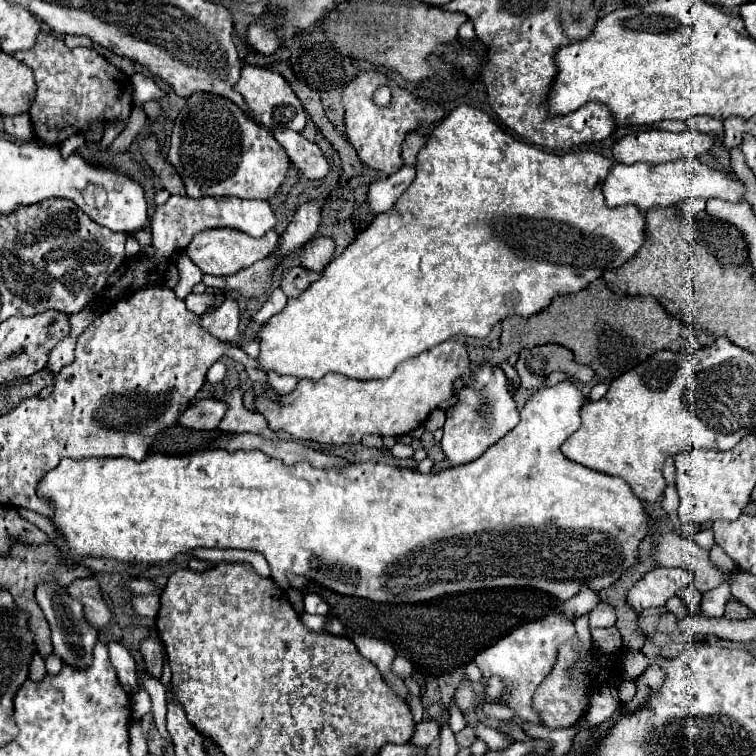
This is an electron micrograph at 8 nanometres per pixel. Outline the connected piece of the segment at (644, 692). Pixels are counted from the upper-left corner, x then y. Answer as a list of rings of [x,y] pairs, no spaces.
[[[634,681],[637,691],[633,699],[625,704],[623,704],[623,710],[622,712],[632,711],[636,710],[647,703],[647,699],[650,693],[649,687],[639,681]]]

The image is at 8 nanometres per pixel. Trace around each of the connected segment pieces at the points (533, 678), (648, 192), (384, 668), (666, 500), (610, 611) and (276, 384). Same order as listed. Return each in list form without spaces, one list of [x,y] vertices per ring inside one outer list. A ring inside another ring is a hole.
[[[548,615],[544,619],[532,621],[532,623],[526,623],[518,629],[514,629],[510,635],[502,637],[498,643],[494,643],[492,647],[488,647],[486,651],[482,651],[474,657],[474,663],[482,671],[482,691],[486,691],[492,675],[498,675],[502,679],[504,693],[502,693],[500,703],[508,705],[514,711],[514,717],[508,719],[510,727],[522,729],[524,723],[542,725],[540,713],[534,709],[532,699],[534,699],[534,693],[540,687],[540,683],[552,673],[552,667],[558,661],[558,649],[566,641],[578,643],[574,621],[570,621],[564,615]]]
[[[678,159],[660,165],[648,163],[634,163],[634,165],[614,165],[608,177],[602,183],[602,193],[608,207],[620,205],[636,205],[640,211],[646,211],[656,205],[674,205],[690,197],[720,197],[728,201],[736,201],[744,197],[744,183],[740,179],[726,177],[718,169],[700,163],[698,159]]]
[[[354,635],[352,641],[354,641],[356,649],[358,649],[368,661],[372,661],[372,663],[378,667],[378,671],[380,671],[380,675],[384,677],[384,681],[388,683],[388,687],[392,687],[392,691],[398,693],[398,697],[408,705],[406,685],[404,685],[404,681],[400,681],[400,677],[398,677],[398,675],[394,673],[394,669],[392,669],[392,661],[394,661],[394,657],[396,657],[396,651],[394,651],[388,643],[378,641],[378,639],[374,639],[374,637]]]
[[[666,486],[663,493],[662,506],[668,514],[677,513],[679,507],[679,497],[675,486]]]
[[[602,601],[598,607],[590,611],[590,627],[614,627],[616,611],[610,603]]]
[[[268,375],[268,381],[270,381],[270,385],[272,385],[272,389],[274,389],[274,393],[276,393],[278,397],[292,393],[292,391],[296,389],[296,385],[298,385],[298,381],[296,381],[294,377],[278,377],[278,375]]]

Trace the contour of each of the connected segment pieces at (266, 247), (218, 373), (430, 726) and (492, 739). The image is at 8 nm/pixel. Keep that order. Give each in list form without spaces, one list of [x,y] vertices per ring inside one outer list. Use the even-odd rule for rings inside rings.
[[[210,229],[210,231],[200,231],[200,235],[194,235],[192,243],[186,247],[186,253],[188,257],[194,261],[196,267],[200,267],[202,273],[206,275],[220,275],[220,277],[226,277],[226,275],[234,275],[238,273],[240,269],[244,267],[250,267],[252,263],[268,257],[274,247],[278,245],[278,235],[276,231],[270,231],[266,233],[264,237],[260,239],[254,239],[242,231],[236,231],[236,229]]]
[[[216,361],[210,369],[207,371],[206,379],[212,384],[220,382],[224,379],[226,374],[226,366],[220,362]]]
[[[428,719],[428,721],[422,721],[422,723],[416,725],[414,737],[412,737],[414,745],[418,745],[422,749],[428,749],[436,739],[438,739],[438,725],[436,725],[436,721]]]
[[[474,723],[470,725],[474,729],[474,733],[478,735],[478,739],[484,739],[484,743],[488,745],[488,749],[496,749],[496,751],[502,751],[508,747],[506,739],[496,731],[496,729],[490,729],[486,727],[484,723]]]

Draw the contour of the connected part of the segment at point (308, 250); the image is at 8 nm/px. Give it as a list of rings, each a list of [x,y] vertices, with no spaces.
[[[314,237],[300,251],[300,265],[322,273],[334,255],[334,241],[330,237]]]

